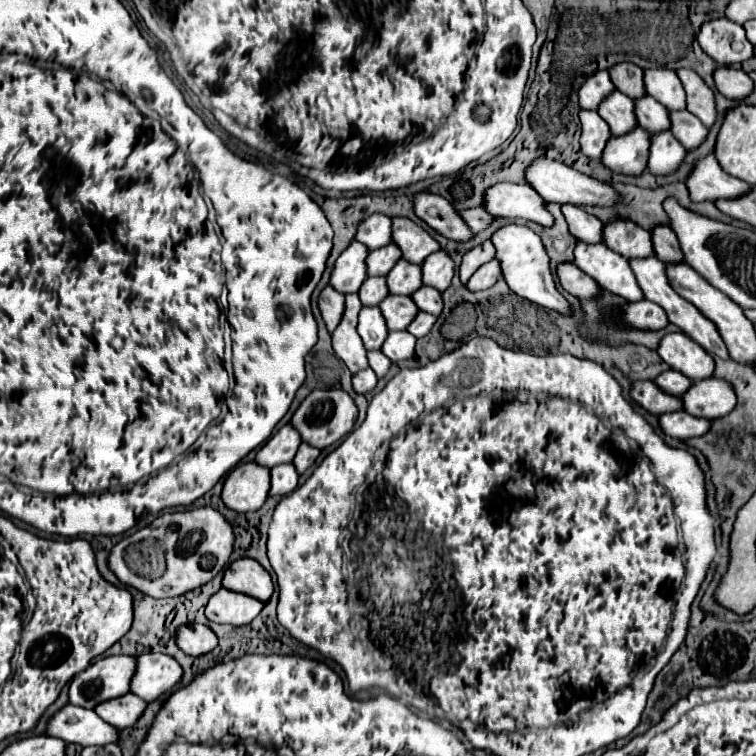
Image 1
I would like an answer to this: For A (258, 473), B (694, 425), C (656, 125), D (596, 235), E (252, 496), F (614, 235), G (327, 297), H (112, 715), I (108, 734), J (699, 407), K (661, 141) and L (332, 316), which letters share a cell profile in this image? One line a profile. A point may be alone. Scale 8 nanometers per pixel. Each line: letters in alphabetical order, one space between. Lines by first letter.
A E
B
C
D
F
G L
H
I
J
K

